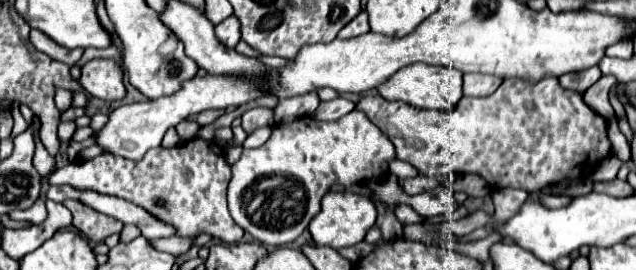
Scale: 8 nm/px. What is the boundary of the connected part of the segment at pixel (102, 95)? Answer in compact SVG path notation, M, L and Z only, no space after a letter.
M91 59L81 69L81 87L97 99L119 101L125 97L123 69L115 59Z

